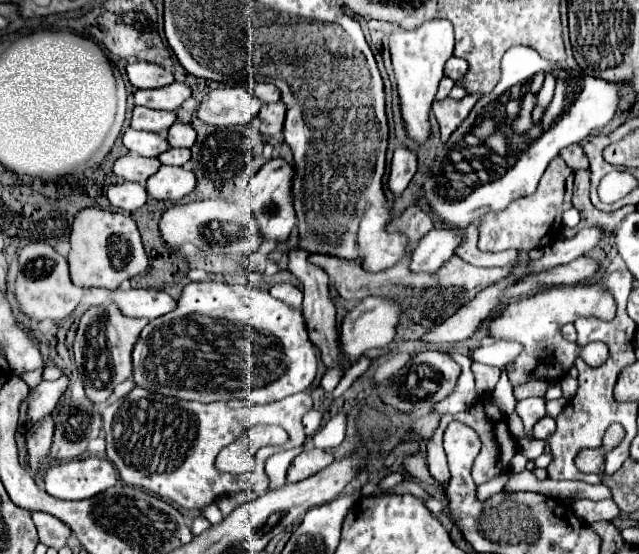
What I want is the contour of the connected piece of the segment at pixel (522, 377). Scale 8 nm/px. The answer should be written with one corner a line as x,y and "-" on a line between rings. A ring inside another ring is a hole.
598,283
578,285
578,287
562,287
562,289
546,289
534,297
528,297
524,301
518,301
518,303
512,303
510,307
506,307
496,319
492,319
490,333
496,339
512,339
512,341
520,341
524,345
524,351
512,361
512,369
508,371
510,383
514,387
522,385
534,377
546,379
548,383
551,383
566,376
567,371
573,367
578,357
582,357
586,365
594,365
594,367
602,365
602,361
606,361
606,357
608,357
608,349
604,343
592,342
588,343
586,347
579,347
576,343
564,340
560,327
564,323
572,323
580,315
612,319
614,313
616,313
614,299
608,293
604,293
-
546,363
550,363
552,367
546,367

